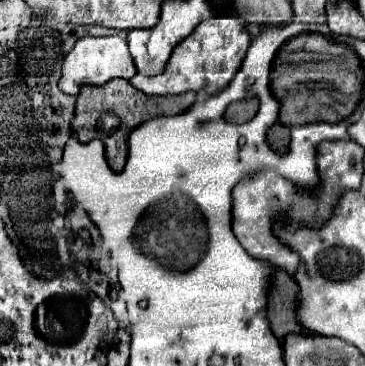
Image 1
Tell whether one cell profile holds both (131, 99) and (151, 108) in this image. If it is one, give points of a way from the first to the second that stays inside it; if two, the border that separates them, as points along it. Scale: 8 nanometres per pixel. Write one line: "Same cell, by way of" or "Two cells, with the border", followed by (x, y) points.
Same cell, by way of (133, 110)

